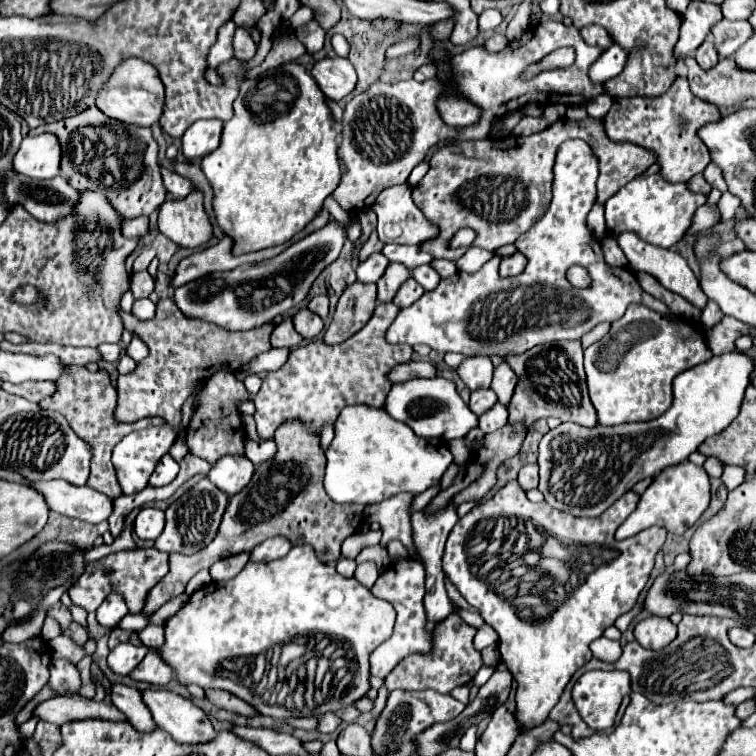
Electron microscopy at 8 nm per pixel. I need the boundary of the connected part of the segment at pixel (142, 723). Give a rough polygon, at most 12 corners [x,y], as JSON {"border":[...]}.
{"border":[[115,684],[113,706],[137,732],[157,730],[139,690]]}

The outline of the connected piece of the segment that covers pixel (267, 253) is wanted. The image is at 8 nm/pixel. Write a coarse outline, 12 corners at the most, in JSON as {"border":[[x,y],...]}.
{"border":[[231,238],[183,258],[171,278],[179,288],[217,270],[255,264],[279,254],[295,240],[241,256]]}

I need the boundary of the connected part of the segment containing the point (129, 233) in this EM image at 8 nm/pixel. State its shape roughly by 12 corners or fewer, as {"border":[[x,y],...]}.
{"border":[[121,218],[125,238],[143,238],[149,232],[149,218]]}

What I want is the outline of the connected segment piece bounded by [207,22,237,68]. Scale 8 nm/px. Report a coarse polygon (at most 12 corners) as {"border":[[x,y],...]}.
{"border":[[235,22],[223,24],[207,62],[211,68],[233,58]]}

